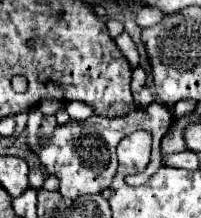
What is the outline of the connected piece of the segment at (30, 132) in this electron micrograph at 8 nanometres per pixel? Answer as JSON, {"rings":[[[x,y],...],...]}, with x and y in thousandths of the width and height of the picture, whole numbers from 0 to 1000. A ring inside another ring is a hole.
{"rings":[[[756,468],[726,495],[677,495],[647,523],[587,532],[587,541],[458,532],[418,560],[348,550],[308,578],[279,578],[249,633],[209,633],[209,514],[189,495],[169,495],[139,532],[139,569],[129,569],[119,606],[129,606],[129,661],[189,716],[199,752],[239,780],[239,798],[269,798],[299,817],[299,890],[318,908],[368,917],[398,890],[498,890],[517,862],[547,853],[547,835],[587,780],[577,670],[617,624],[637,624],[667,596],[736,596],[766,624],[756,725],[746,725],[746,752],[726,761],[726,780],[697,798],[627,807],[627,835],[647,853],[716,844],[806,761],[796,752],[796,706],[806,706],[796,697],[796,642],[806,642],[816,606],[836,606],[846,569],[856,569],[846,495],[816,495],[806,477]]]}

